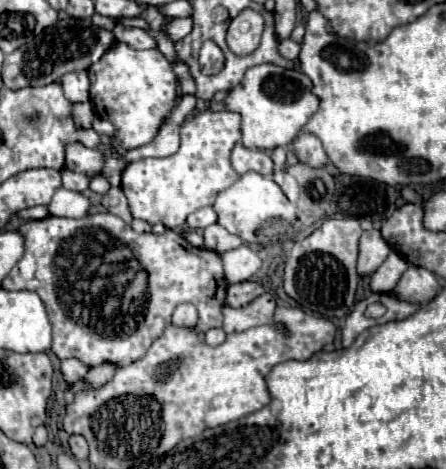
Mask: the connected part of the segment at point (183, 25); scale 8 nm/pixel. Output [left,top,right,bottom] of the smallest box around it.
[163,18,191,42]

